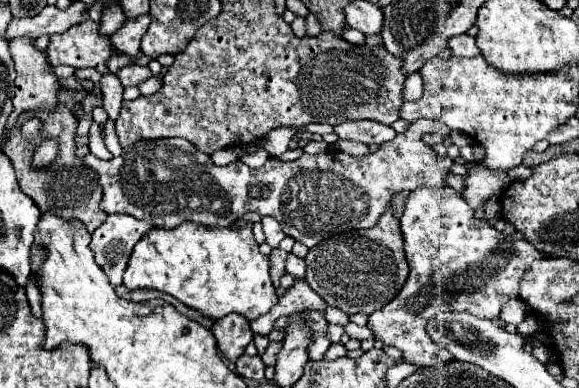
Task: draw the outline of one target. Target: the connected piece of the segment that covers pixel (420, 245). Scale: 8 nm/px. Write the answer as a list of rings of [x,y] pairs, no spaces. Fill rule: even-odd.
[[[451,186],[415,188],[405,202],[405,212],[401,216],[401,230],[405,236],[405,256],[411,268],[409,278],[401,288],[401,292],[393,298],[393,302],[385,304],[379,312],[373,312],[369,316],[367,326],[373,330],[377,340],[381,340],[385,346],[399,348],[403,352],[403,360],[415,366],[437,366],[437,362],[443,362],[447,354],[441,346],[427,342],[429,336],[425,330],[425,322],[429,322],[429,318],[433,318],[439,312],[457,310],[457,312],[469,312],[477,318],[497,320],[503,304],[519,296],[519,280],[523,272],[531,266],[533,260],[547,256],[547,254],[541,254],[537,248],[533,248],[533,244],[529,242],[519,244],[519,240],[515,240],[513,236],[511,238],[503,236],[485,218],[481,220],[475,218],[473,208]]]

